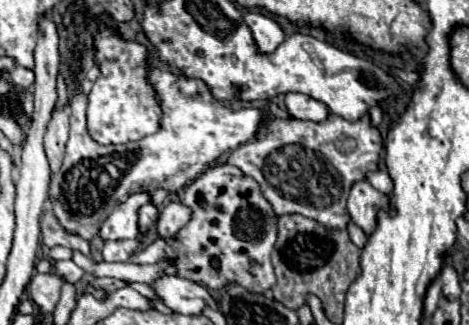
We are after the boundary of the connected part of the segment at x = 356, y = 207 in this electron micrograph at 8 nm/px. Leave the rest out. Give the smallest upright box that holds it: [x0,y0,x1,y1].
[348,181,390,235]

